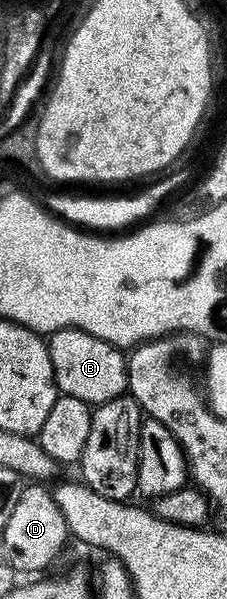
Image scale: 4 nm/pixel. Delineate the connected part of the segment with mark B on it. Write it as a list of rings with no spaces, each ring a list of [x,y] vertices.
[[[55,330],[48,335],[47,345],[55,384],[61,394],[75,396],[90,408],[102,406],[107,400],[126,393],[129,388],[129,363],[118,347],[86,330]]]

